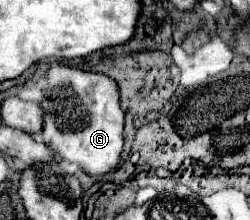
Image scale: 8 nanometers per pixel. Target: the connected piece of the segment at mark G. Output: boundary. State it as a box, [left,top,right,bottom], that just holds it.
[41,62,125,176]

